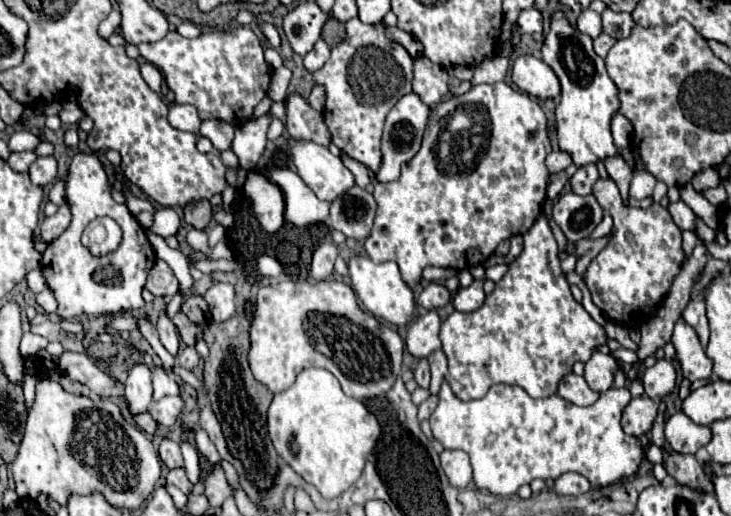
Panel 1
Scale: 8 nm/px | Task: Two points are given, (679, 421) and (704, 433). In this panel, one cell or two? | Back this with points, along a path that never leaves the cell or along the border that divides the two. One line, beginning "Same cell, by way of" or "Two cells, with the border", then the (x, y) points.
Same cell, by way of (690, 431)

